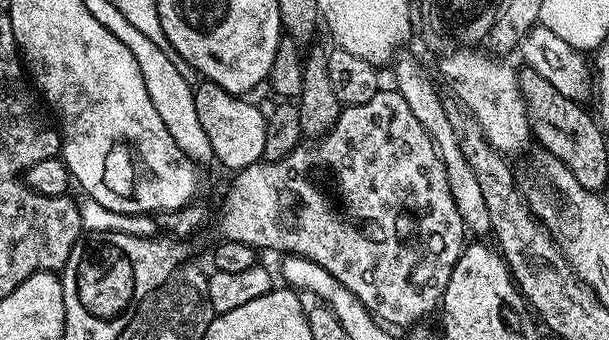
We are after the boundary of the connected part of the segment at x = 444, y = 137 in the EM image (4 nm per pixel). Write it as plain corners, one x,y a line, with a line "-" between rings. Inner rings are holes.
406,50
400,51
393,62
395,66
395,90
407,101
407,106
411,109
411,114
418,119
423,126
436,150
440,155
447,170
447,182
451,189
451,196
455,198
455,206
460,217
463,218
466,229
470,233
485,235
491,230
488,209
484,203
483,190
476,181
475,174
472,173
471,166
467,165
467,158
459,147
458,136
455,134
453,119
448,113
436,88
425,74
420,62

